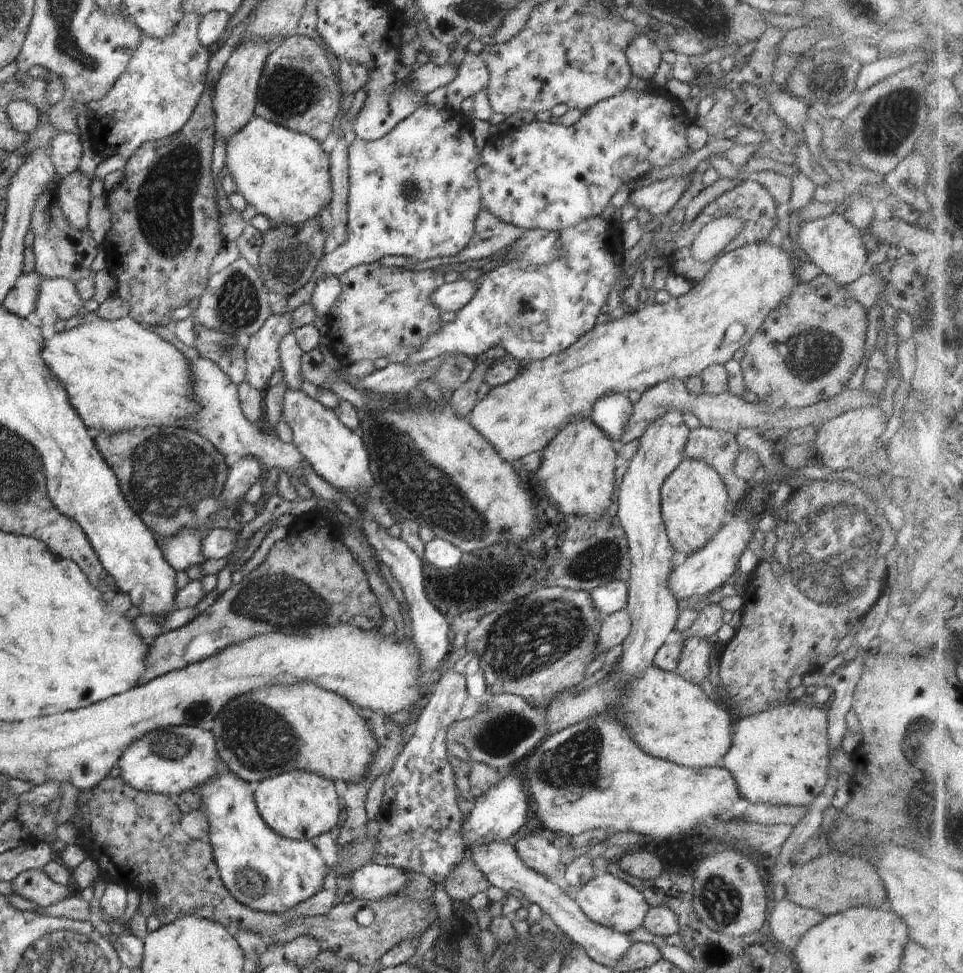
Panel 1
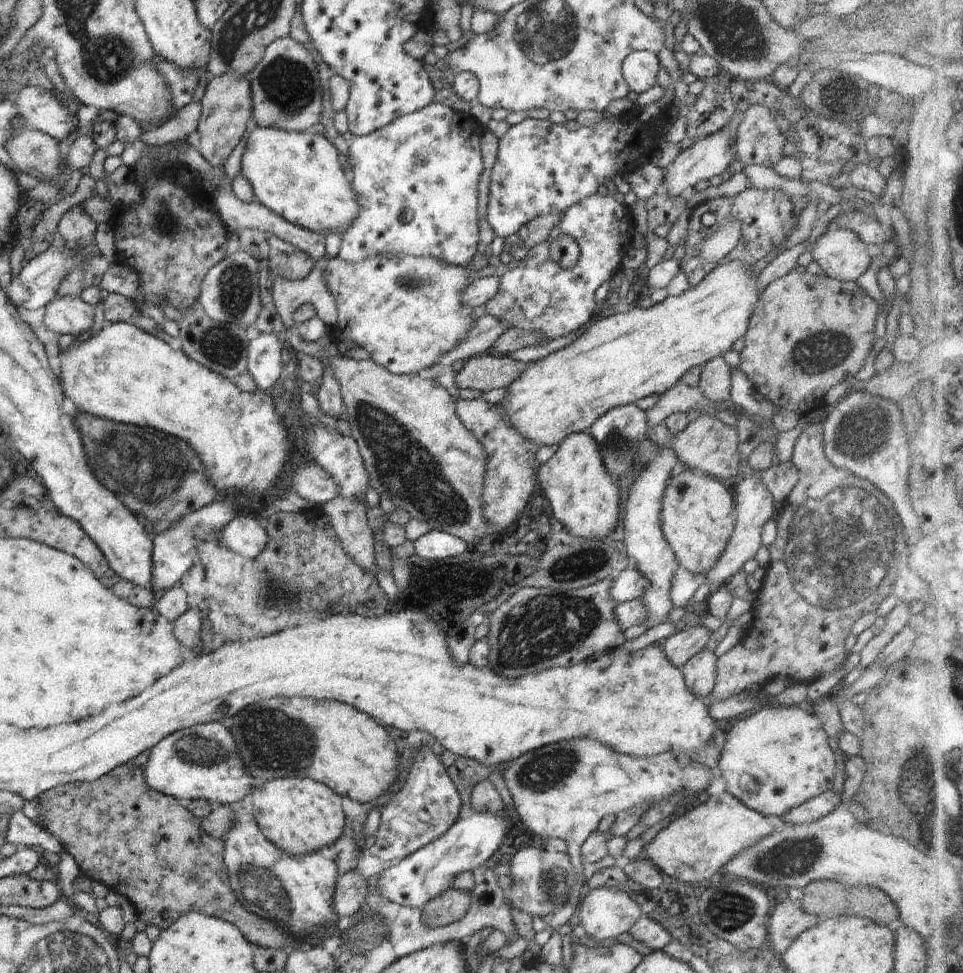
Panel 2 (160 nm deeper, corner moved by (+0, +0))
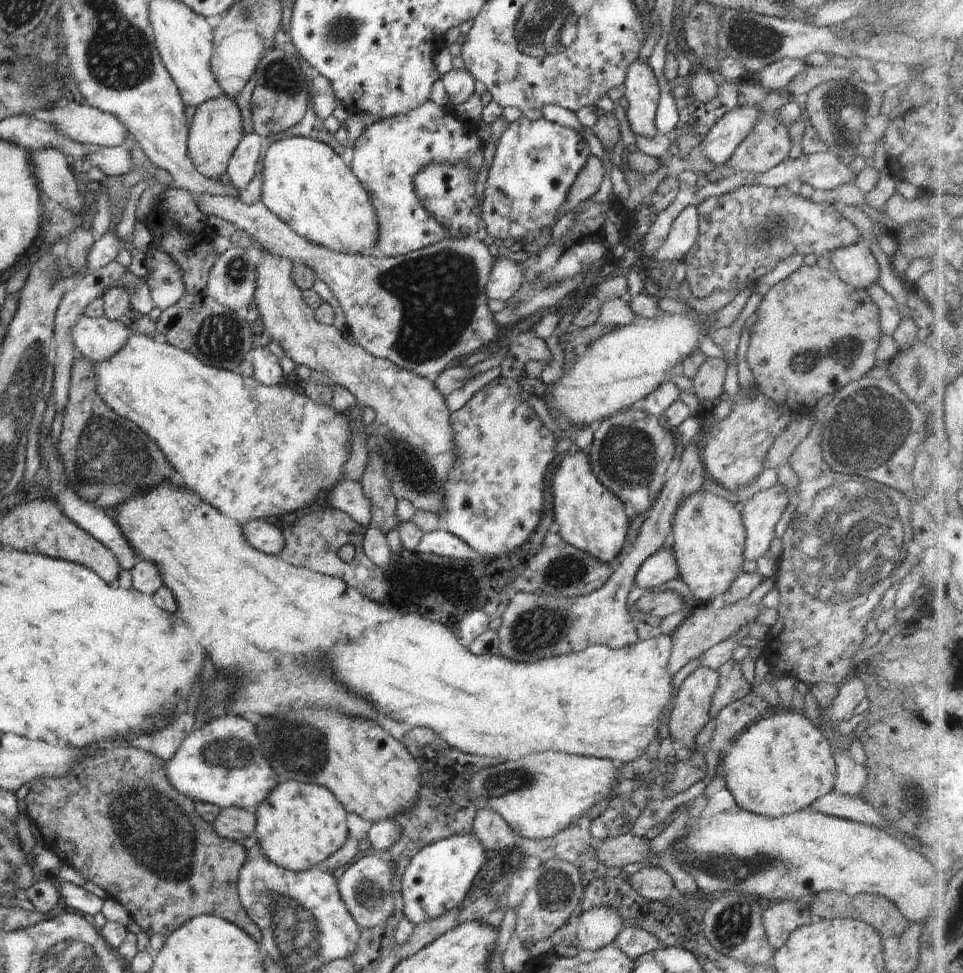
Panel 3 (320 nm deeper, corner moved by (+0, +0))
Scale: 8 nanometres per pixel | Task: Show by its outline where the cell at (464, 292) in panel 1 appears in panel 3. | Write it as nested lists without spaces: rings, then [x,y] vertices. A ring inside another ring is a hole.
[[[496,258],[491,268],[490,280],[487,284],[488,298],[498,298],[500,300],[510,300],[525,282],[521,272],[522,262],[514,261],[510,258]]]

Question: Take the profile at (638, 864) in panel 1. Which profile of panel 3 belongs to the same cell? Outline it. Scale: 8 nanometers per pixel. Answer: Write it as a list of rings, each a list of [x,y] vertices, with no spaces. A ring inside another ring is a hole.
[[[644,867],[628,875],[630,886],[649,901],[665,901],[675,893],[672,877],[662,867]]]

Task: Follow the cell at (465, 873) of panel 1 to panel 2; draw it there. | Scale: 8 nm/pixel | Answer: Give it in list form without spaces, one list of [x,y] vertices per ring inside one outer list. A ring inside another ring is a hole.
[[[448,888],[422,909],[423,924],[428,928],[449,926],[466,916],[471,904],[471,893]]]

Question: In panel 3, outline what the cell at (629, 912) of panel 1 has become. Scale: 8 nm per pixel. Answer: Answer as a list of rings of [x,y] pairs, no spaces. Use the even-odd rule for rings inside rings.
[[[605,905],[582,912],[579,919],[576,935],[580,951],[595,951],[612,945],[624,928],[623,918]]]

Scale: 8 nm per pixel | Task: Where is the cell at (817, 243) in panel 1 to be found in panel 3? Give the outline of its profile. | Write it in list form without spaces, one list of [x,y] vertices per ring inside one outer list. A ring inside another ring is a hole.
[[[854,244],[836,249],[828,257],[831,258],[832,272],[842,282],[865,291],[878,284],[880,267],[870,249]]]

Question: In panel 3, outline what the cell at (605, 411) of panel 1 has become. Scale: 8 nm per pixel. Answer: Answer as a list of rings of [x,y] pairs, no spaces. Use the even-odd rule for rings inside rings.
[[[626,410],[599,421],[588,448],[594,476],[617,496],[632,514],[648,512],[657,501],[665,483],[665,474],[676,458],[674,437],[656,418],[646,411]]]

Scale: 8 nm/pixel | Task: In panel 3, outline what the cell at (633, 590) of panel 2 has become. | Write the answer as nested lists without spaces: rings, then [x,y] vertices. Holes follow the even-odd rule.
[[[660,547],[639,568],[635,584],[640,588],[652,590],[674,578],[679,578],[679,570],[673,548]]]

